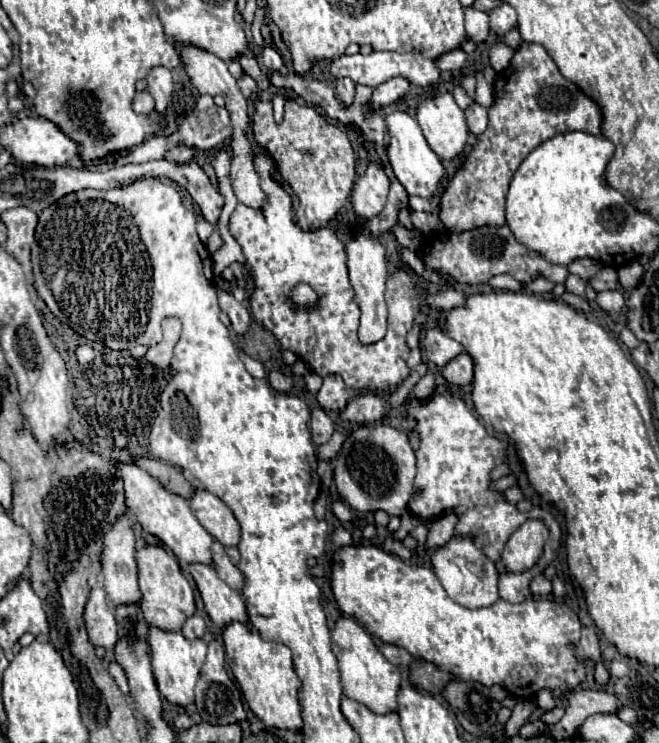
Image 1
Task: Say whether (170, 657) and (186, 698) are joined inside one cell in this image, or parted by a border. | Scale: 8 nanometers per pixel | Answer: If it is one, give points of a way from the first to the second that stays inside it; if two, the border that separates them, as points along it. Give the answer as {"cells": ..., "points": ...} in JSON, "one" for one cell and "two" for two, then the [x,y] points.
{"cells":"one","points":[[182,696]]}

